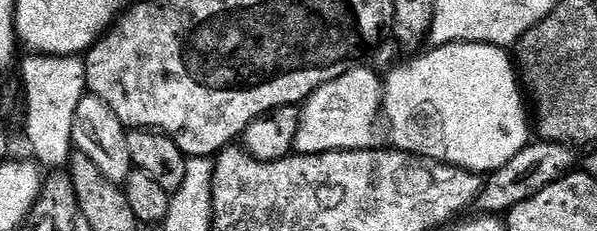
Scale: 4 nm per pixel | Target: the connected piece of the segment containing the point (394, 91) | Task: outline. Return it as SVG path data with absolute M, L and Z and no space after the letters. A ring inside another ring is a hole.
M447 43L445 47L433 46L431 50L394 68L388 79L386 75L383 80L382 115L386 120L386 135L392 138L391 146L467 171L491 173L502 169L510 157L530 142L530 115L513 56L505 48L489 43Z

